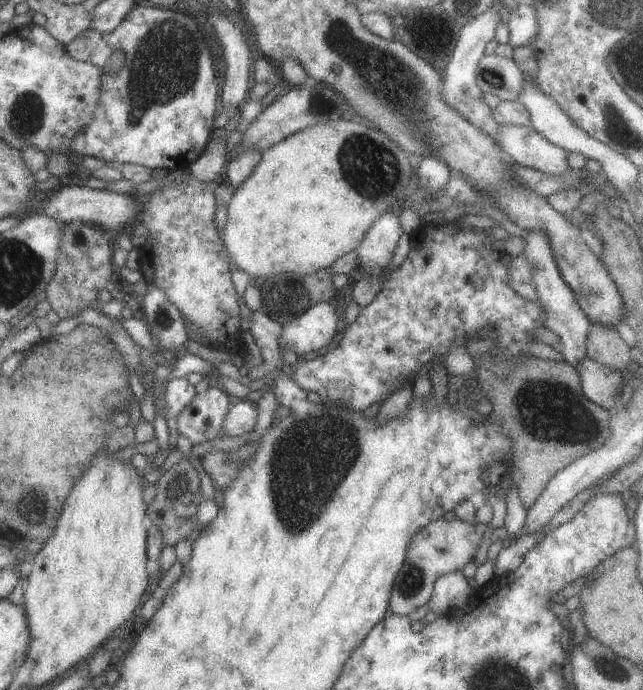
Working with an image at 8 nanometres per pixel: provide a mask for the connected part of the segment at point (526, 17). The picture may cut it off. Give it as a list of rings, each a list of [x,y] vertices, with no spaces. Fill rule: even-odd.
[[[519,2],[507,12],[505,25],[509,29],[508,44],[515,48],[520,45],[528,45],[536,34],[536,17],[531,4]]]

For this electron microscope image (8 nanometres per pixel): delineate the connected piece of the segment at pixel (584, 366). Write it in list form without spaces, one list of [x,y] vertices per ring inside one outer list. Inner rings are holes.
[[[585,358],[576,368],[580,390],[589,401],[598,402],[605,408],[615,406],[617,387],[623,378],[618,371],[609,371],[605,366]]]

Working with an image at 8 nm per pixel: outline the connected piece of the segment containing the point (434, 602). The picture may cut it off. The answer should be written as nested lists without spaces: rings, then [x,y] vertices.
[[[461,570],[441,574],[432,585],[432,594],[427,602],[429,611],[435,611],[439,616],[455,607],[463,607],[471,592]]]

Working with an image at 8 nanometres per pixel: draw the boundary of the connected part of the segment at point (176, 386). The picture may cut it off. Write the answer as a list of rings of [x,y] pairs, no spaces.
[[[176,377],[165,386],[162,402],[164,403],[164,419],[168,429],[170,451],[175,447],[178,432],[176,419],[195,397],[195,394],[194,386],[185,378]]]

